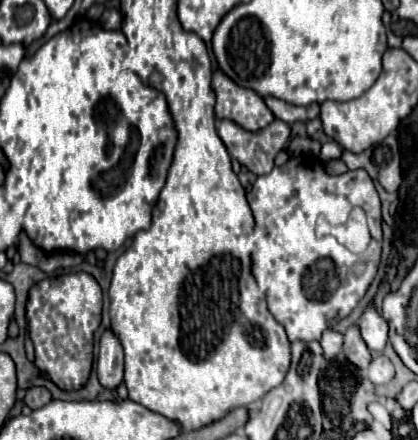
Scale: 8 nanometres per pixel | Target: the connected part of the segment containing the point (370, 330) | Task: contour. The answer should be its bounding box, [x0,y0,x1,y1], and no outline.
[359,308,389,352]

